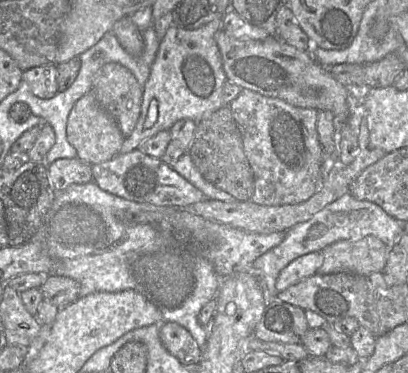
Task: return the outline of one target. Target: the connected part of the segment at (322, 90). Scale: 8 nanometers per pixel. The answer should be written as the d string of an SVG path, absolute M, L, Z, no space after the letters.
M220 29L214 39L229 82L266 97L281 99L296 107L331 112L338 138L338 161L343 165L353 162L359 154L359 145L358 133L349 125L348 91L334 79L327 67L319 64L309 52L286 44L278 36L269 36L262 41L239 40Z

